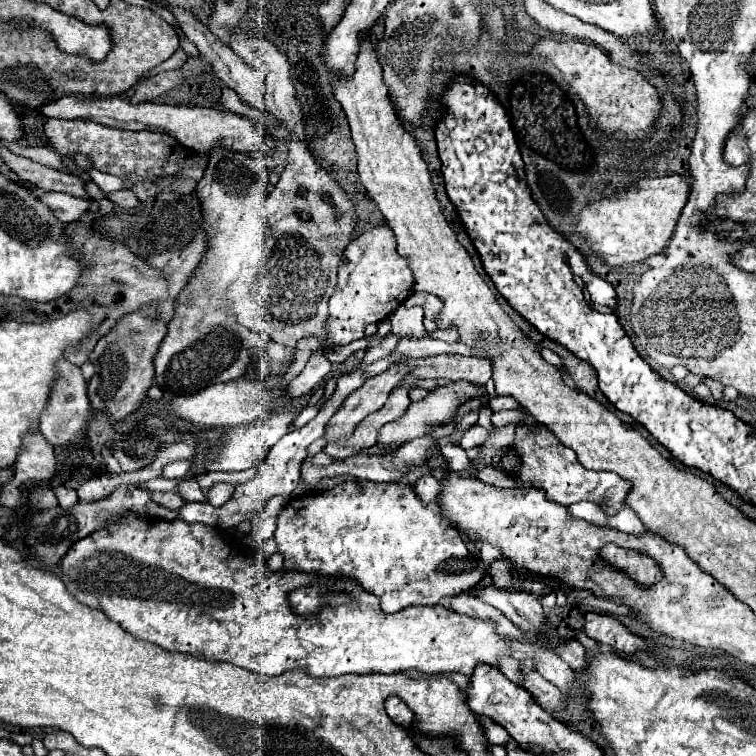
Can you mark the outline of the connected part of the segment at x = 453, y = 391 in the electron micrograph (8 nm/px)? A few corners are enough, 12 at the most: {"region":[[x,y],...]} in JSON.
{"region":[[470,381],[436,387],[384,425],[378,443],[428,435],[456,411],[460,397],[484,393]]}

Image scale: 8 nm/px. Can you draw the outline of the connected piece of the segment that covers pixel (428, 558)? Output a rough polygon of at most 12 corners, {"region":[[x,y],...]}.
{"region":[[412,485],[294,497],[286,569],[356,579],[386,613],[486,573]]}

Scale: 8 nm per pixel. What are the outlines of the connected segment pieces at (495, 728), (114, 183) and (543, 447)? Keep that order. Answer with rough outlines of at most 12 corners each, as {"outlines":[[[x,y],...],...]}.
{"outlines":[[[478,715],[488,743],[504,745],[508,731],[490,717]],[[94,167],[86,169],[90,181],[102,191],[124,189],[122,179]],[[518,425],[512,475],[560,505],[616,515],[630,481],[592,471],[550,429]]]}

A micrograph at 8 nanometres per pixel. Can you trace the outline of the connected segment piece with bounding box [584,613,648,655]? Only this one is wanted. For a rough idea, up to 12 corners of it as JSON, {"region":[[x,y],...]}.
{"region":[[586,613],[584,633],[628,655],[648,649],[608,615]]}

